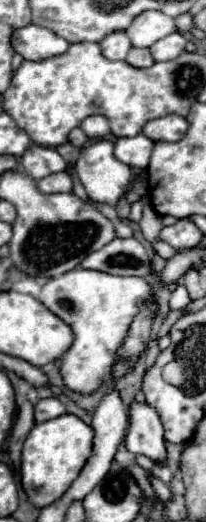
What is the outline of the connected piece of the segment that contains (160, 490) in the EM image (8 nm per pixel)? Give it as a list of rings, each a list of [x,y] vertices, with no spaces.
[[[152,478],[152,488],[154,488],[156,496],[158,496],[162,502],[168,502],[168,500],[172,498],[172,490],[170,490],[164,482],[160,482],[158,478]]]

